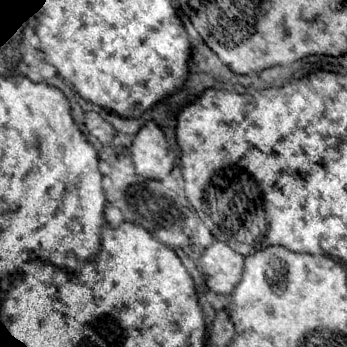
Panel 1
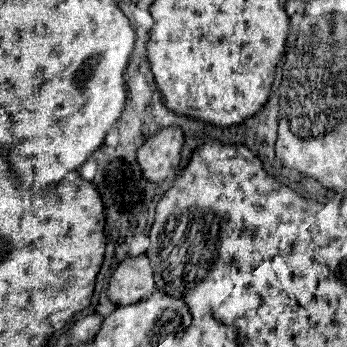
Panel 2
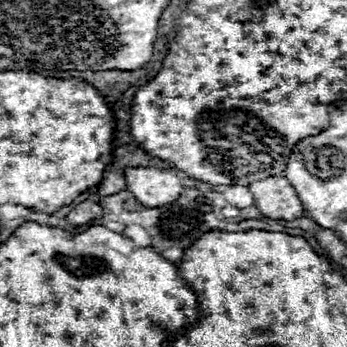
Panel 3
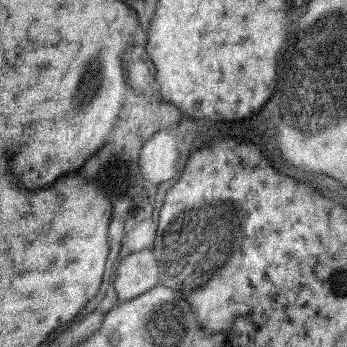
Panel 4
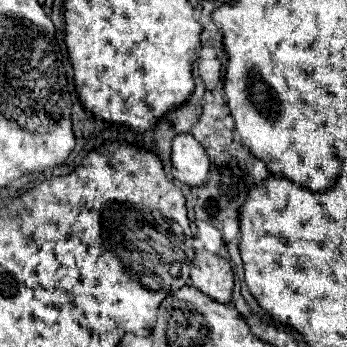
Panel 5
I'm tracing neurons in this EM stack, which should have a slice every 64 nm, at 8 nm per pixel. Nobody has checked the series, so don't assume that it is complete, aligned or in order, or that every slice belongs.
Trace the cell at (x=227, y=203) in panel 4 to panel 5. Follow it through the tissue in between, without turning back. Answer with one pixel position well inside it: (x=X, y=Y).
(x=62, y=274)

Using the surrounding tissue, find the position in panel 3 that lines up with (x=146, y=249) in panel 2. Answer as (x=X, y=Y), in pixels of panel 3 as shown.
(x=244, y=185)

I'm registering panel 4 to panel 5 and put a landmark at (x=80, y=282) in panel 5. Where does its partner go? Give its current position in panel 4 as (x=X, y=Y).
(x=266, y=282)

